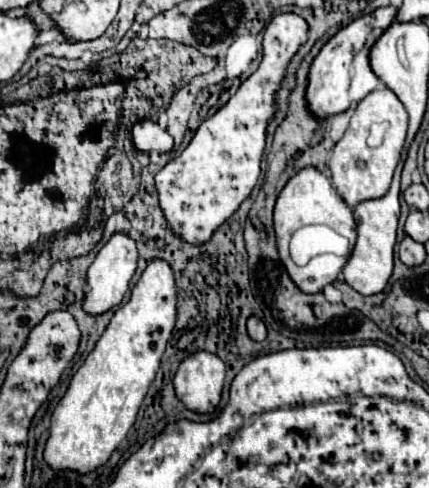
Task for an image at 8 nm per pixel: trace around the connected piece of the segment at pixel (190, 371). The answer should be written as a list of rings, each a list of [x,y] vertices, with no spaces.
[[[193,352],[181,364],[173,378],[177,398],[193,412],[213,412],[221,400],[225,382],[225,364],[217,354]]]

